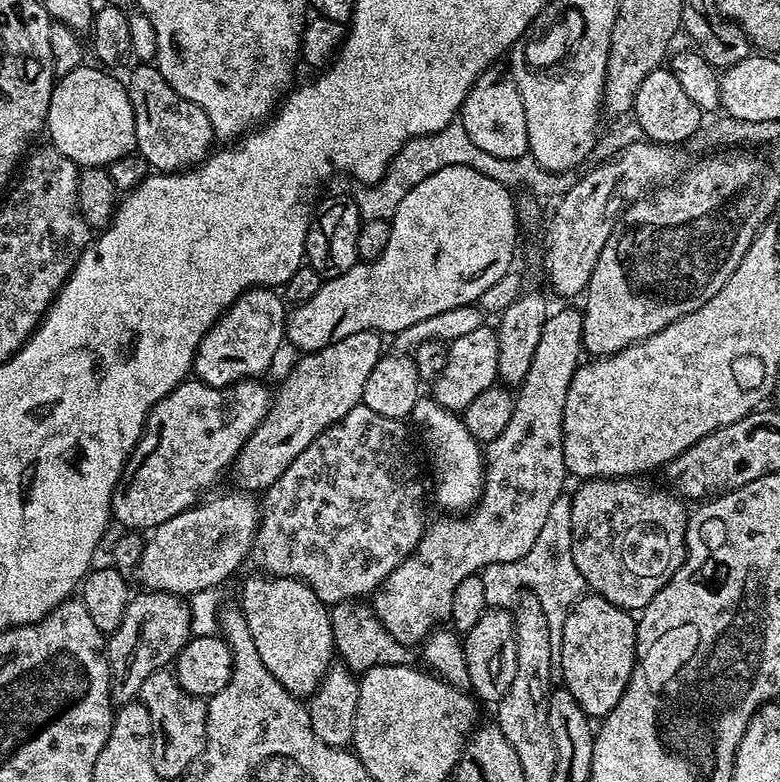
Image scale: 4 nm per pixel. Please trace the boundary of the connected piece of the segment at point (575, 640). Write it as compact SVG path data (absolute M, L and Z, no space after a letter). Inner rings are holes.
M584 598L575 605L573 611L569 612L564 623L562 634L562 650L558 657L558 672L564 675L563 687L574 694L578 706L589 718L603 718L608 715L614 706L618 706L618 698L628 685L628 679L632 677L632 668L636 664L636 620L633 613L614 606L605 600Z

